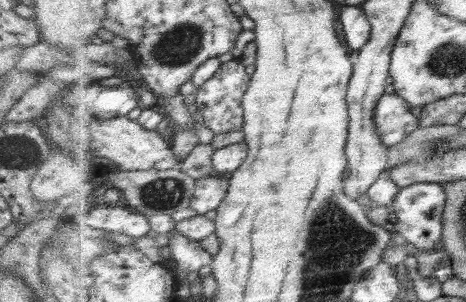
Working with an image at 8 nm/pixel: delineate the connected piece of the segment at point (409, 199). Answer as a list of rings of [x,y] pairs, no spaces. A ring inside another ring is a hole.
[[[420,183],[402,188],[396,201],[393,203],[399,221],[395,233],[400,232],[404,239],[413,244],[419,251],[438,251],[436,246],[442,243],[439,251],[445,250],[445,225],[442,220],[444,209],[448,203],[448,195],[440,183]]]

